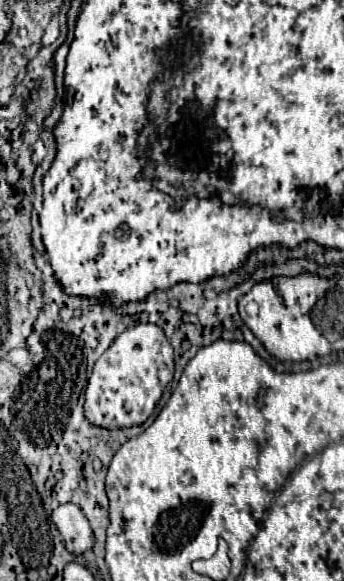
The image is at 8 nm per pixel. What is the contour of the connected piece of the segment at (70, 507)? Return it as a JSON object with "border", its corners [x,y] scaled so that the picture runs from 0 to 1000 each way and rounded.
{"border":[[[186,866],[151,883],[151,897],[163,900],[192,945],[215,955],[262,948],[273,941],[273,917],[238,876],[215,866]]]}

